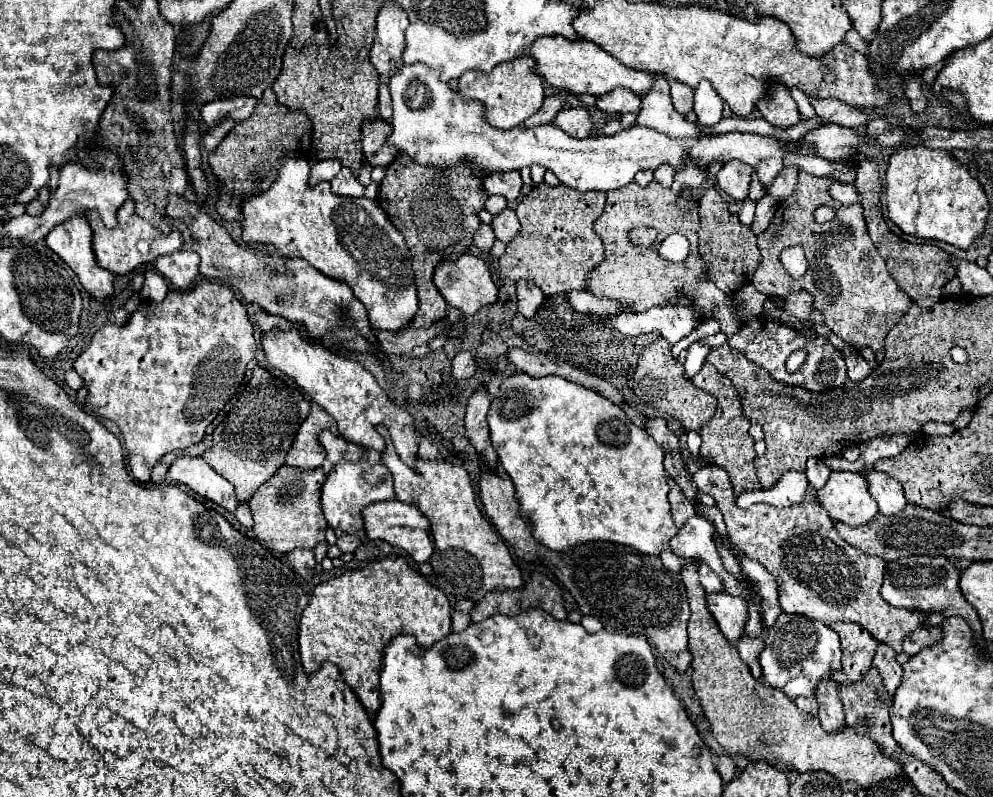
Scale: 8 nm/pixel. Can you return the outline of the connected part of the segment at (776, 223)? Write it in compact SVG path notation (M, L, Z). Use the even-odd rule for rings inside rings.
M804 170L798 172L794 192L778 204L770 226L758 234L762 262L752 278L752 284L766 296L776 294L786 298L796 292L808 292L814 298L814 308L824 312L826 324L834 334L856 348L870 346L874 352L880 352L884 350L886 334L912 306L912 298L896 286L882 256L876 252L866 230L862 206L844 206L834 200L830 196L832 184L836 184L836 180L828 176L812 176ZM818 204L834 208L836 216L830 222L818 224L814 220L814 210ZM788 246L802 246L806 252L808 270L800 278L792 278L780 262L780 252Z

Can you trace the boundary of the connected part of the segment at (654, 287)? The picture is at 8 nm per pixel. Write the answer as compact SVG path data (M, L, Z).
M632 182L620 190L608 192L604 212L596 218L594 230L604 242L604 260L586 278L590 294L628 302L632 312L646 312L652 306L676 306L682 302L700 316L698 322L716 318L728 338L741 328L742 322L734 318L732 298L708 280L708 266L704 266L698 252L700 216L696 200L662 188L658 182L650 182L648 186Z

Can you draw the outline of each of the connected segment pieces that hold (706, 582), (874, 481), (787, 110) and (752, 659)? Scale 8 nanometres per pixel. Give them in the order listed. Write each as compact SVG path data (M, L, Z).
M700 566L700 584L704 586L706 592L716 592L716 590L724 590L720 586L720 578L716 578L716 574L712 570L708 570L708 566Z
M876 470L862 472L870 484L870 494L872 498L878 502L878 508L884 516L894 516L898 512L902 512L906 508L906 498L904 498L904 490L902 486L888 478L888 474L876 474Z
M772 82L772 90L768 90L766 98L762 98L756 108L774 126L794 126L800 122L800 112L790 96L790 90L778 82Z
M744 636L744 638L740 638L740 640L736 642L736 648L738 648L738 652L740 652L740 658L748 664L752 676L754 676L754 678L760 678L762 670L760 670L760 664L758 664L758 654L760 654L760 650L764 648L762 638L756 638L756 640L754 640L754 638Z

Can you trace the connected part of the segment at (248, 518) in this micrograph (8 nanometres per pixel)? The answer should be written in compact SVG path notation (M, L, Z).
M238 502L234 516L238 518L238 522L240 522L242 526L248 526L248 528L252 528L252 512L250 512L250 508L248 508L244 502Z

